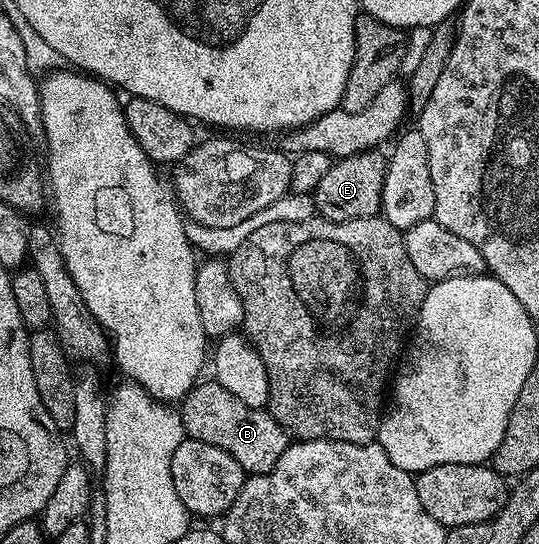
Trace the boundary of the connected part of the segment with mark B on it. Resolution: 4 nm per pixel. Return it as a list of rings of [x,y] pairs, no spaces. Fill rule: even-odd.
[[[214,379],[201,380],[179,402],[178,412],[185,434],[191,440],[210,443],[210,447],[222,447],[243,467],[245,474],[268,473],[282,459],[282,451],[290,444],[290,434],[275,421],[267,408],[246,407],[246,403],[234,399],[226,387]]]

